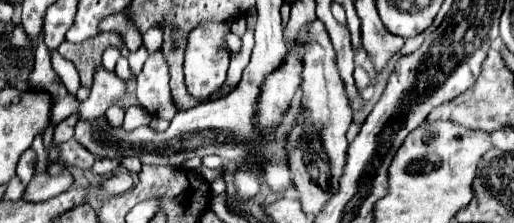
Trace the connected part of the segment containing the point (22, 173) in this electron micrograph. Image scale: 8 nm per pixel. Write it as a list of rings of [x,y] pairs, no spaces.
[[[26,150],[22,156],[24,156],[24,158],[18,162],[18,172],[16,172],[16,176],[18,176],[18,178],[20,178],[20,182],[26,186],[26,184],[30,182],[30,178],[34,176],[32,160],[36,160],[36,156],[34,156],[34,152],[32,152],[32,150]]]

